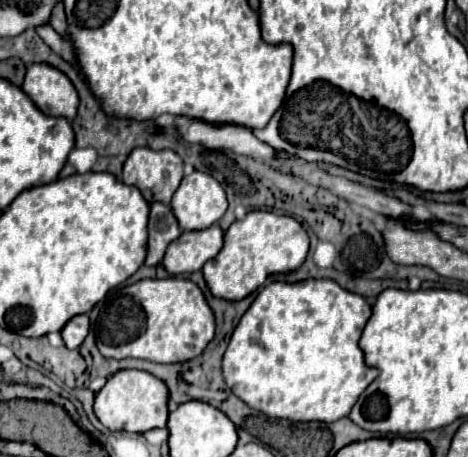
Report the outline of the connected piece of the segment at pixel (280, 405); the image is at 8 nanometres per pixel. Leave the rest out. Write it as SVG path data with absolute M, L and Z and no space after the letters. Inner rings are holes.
M307 279L307 281L301 281L301 283L281 283L281 281L275 281L267 287L263 287L257 295L257 299L253 301L253 305L247 309L247 313L241 317L239 325L235 327L233 335L231 335L231 341L229 341L229 347L225 351L225 357L223 357L223 377L225 377L225 383L227 387L241 399L245 401L249 407L269 415L269 417L275 417L275 419L291 419L291 421L325 421L325 423L331 423L331 421L337 421L341 417L347 417L351 407L355 405L355 401L359 399L359 395L367 389L367 385L379 375L379 371L375 367L367 367L365 365L365 359L363 359L363 351L359 349L359 337L363 333L363 327L365 323L369 321L371 317L371 305L357 293L351 293L343 287L339 287L333 279Z

